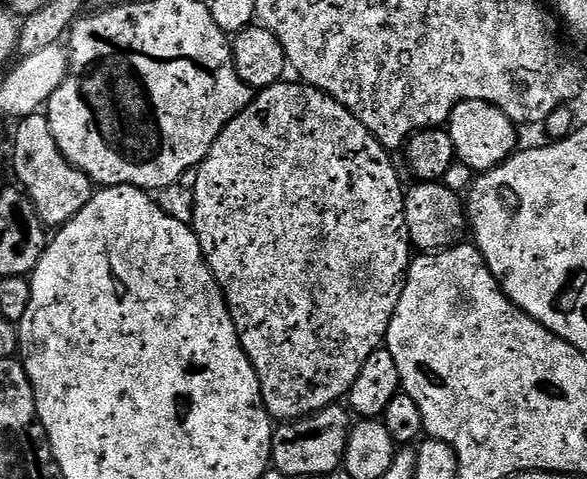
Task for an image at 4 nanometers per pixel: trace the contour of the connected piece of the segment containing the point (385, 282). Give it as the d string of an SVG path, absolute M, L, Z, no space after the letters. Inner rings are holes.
M281 80L259 91L252 103L238 117L230 120L218 140L214 140L210 152L199 165L194 220L190 224L198 236L206 264L224 293L242 348L254 364L268 415L280 424L305 418L347 399L354 380L358 380L358 372L362 372L362 364L366 364L372 353L385 345L390 320L396 314L404 280L408 276L408 264L414 254L404 215L406 186L400 183L400 174L392 163L393 155L341 102L323 90L315 90L296 80L288 81Z

